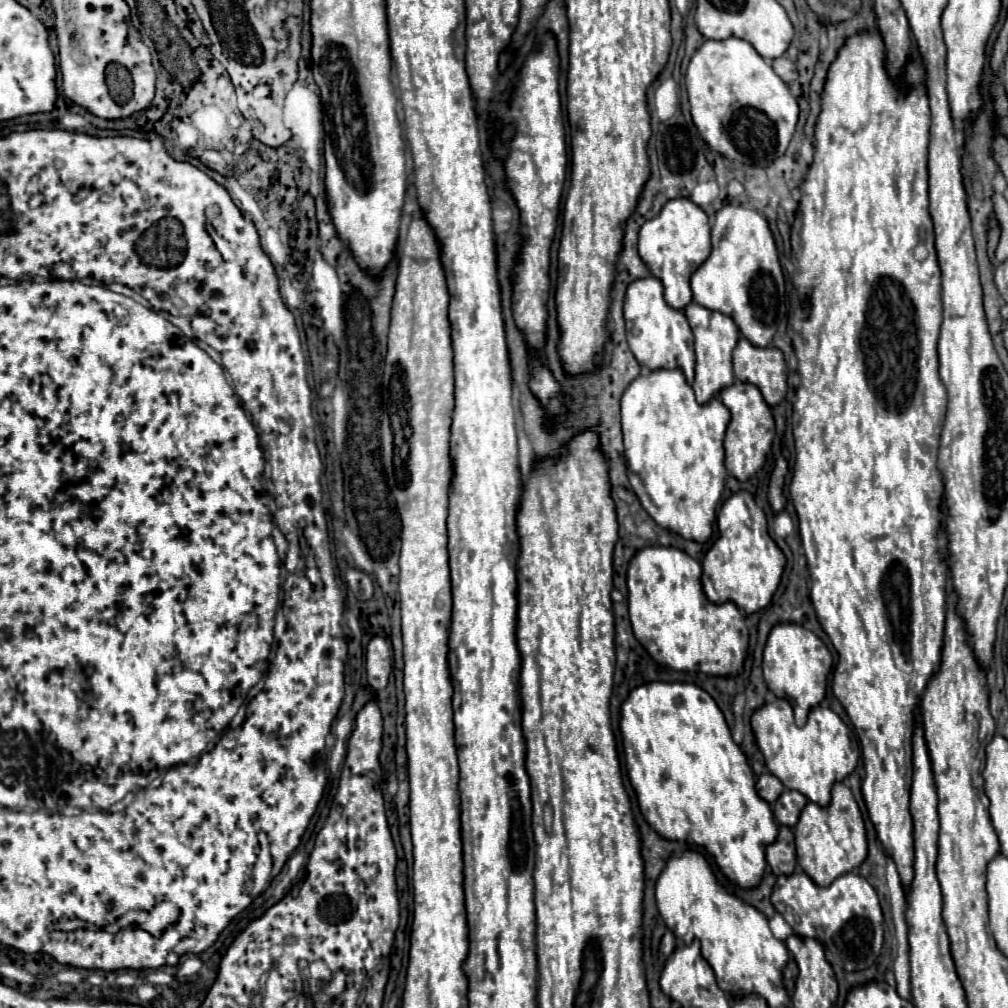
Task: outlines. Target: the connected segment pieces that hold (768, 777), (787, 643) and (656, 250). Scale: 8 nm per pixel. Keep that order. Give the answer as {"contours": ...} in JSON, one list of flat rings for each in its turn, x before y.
{"contours":[[[764,772,756,782,756,790,758,790,760,798,764,798,768,804,772,804,780,796,784,786,782,786,782,782,778,778,774,778,774,774]],[[786,622,786,624,776,624,770,630,764,648,764,662,762,662,764,680,778,698,786,698,790,702,798,726,804,726,810,708,822,702,826,694,826,678,830,668,832,668,830,650,816,634,812,634,804,626]],[[690,198,668,200,660,214,642,226,638,250,652,276,662,282,666,302,676,310,684,310,692,302,690,276,710,254,710,222,706,212]]]}

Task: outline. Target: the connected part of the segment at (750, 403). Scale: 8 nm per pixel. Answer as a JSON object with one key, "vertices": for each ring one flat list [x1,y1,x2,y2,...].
{"vertices":[[736,380,732,386,728,386,720,392,720,400,732,412,732,420,730,420,730,424,726,428,726,436,724,436,726,468,732,476,736,476,740,482,744,482,766,460,766,454,768,454,772,438,774,438,774,418,772,418,770,406,766,404,766,400,762,398,760,390,754,384]]}

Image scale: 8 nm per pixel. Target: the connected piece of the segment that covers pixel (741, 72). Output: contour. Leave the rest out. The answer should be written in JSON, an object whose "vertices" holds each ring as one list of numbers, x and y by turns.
{"vertices":[[742,38,704,40,686,70,692,120,708,146,742,164,768,166,782,156,798,124,798,102,772,66]]}

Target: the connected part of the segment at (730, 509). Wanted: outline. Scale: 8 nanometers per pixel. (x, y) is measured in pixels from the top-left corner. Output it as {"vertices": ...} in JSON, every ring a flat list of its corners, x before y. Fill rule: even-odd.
{"vertices":[[746,490,734,492,724,500,718,518,718,538,702,560,702,588,710,602,722,604,732,600,742,612,752,614,772,600,786,564,782,550,768,536,766,516]]}

